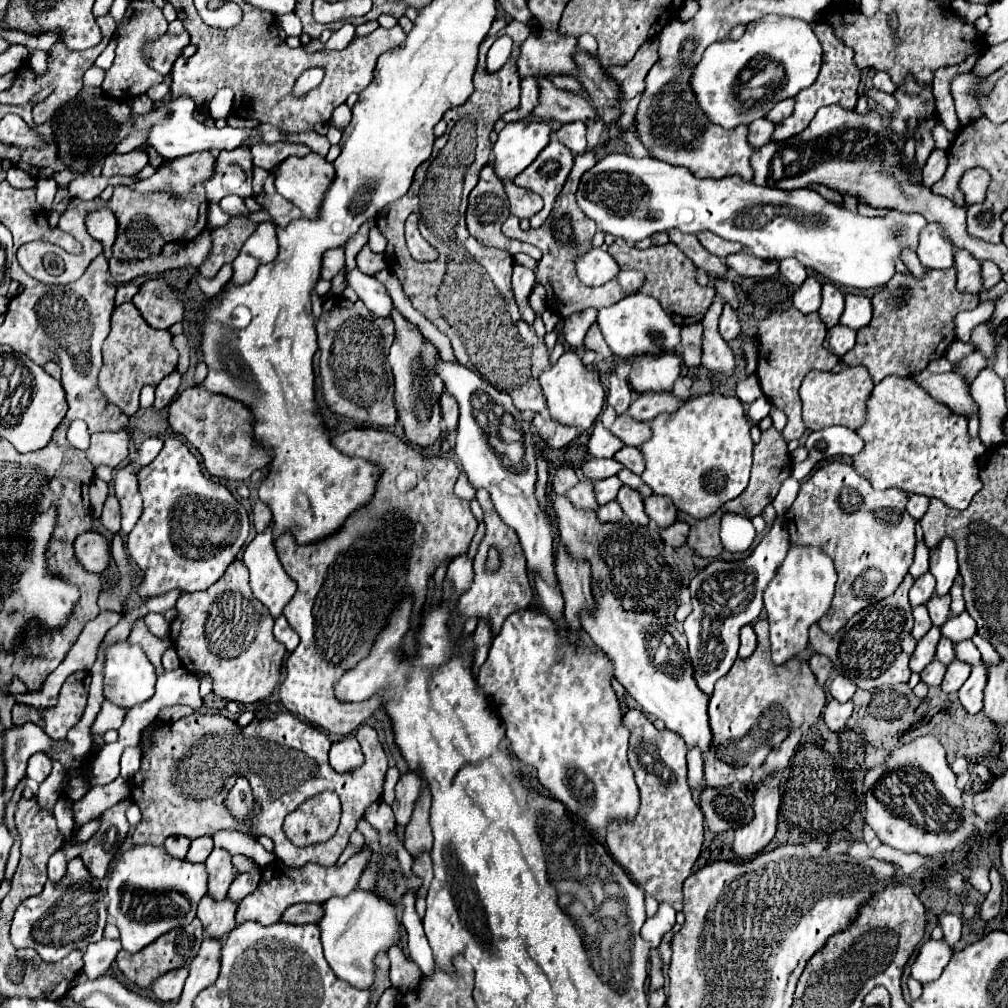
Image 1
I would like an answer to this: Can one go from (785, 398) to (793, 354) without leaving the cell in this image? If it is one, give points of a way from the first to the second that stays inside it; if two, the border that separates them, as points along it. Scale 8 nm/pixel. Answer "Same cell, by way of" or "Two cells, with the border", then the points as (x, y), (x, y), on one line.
Same cell, by way of (787, 392)

